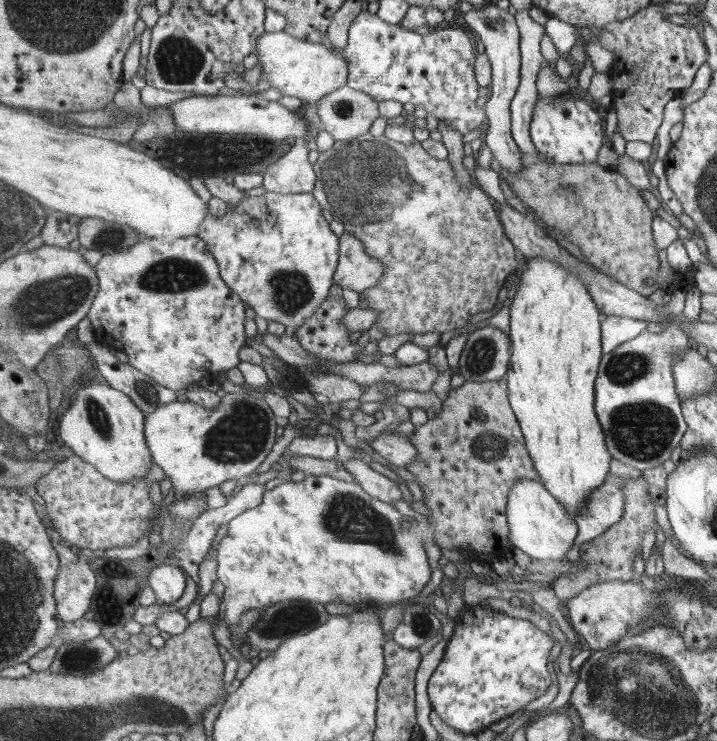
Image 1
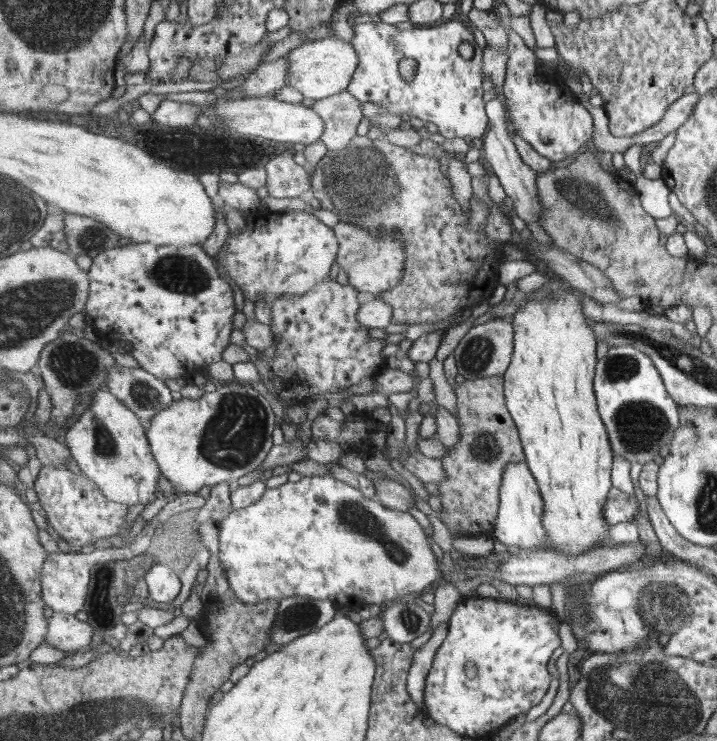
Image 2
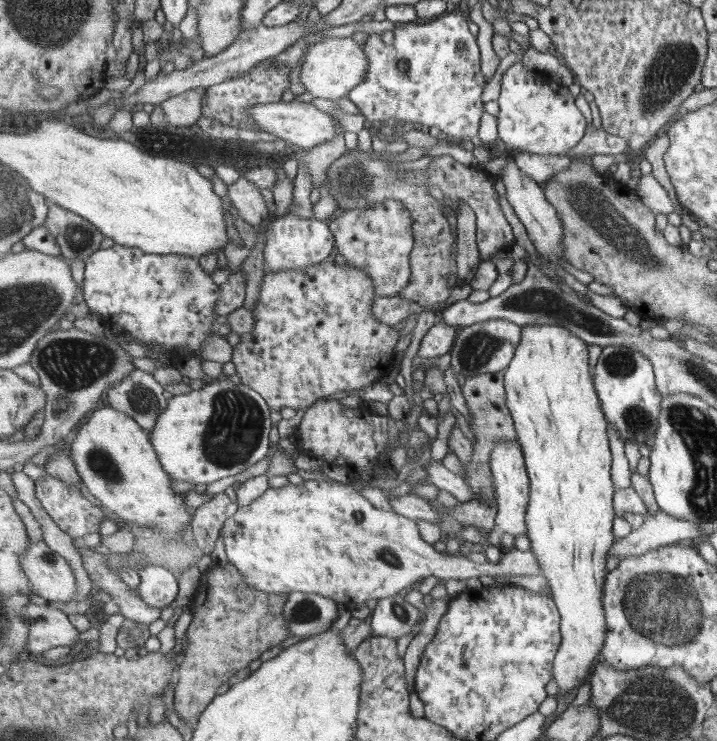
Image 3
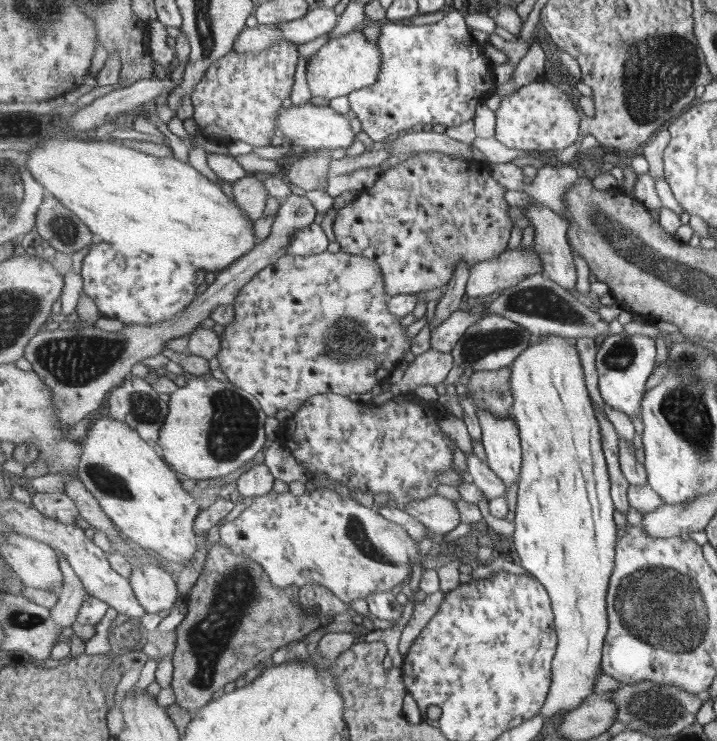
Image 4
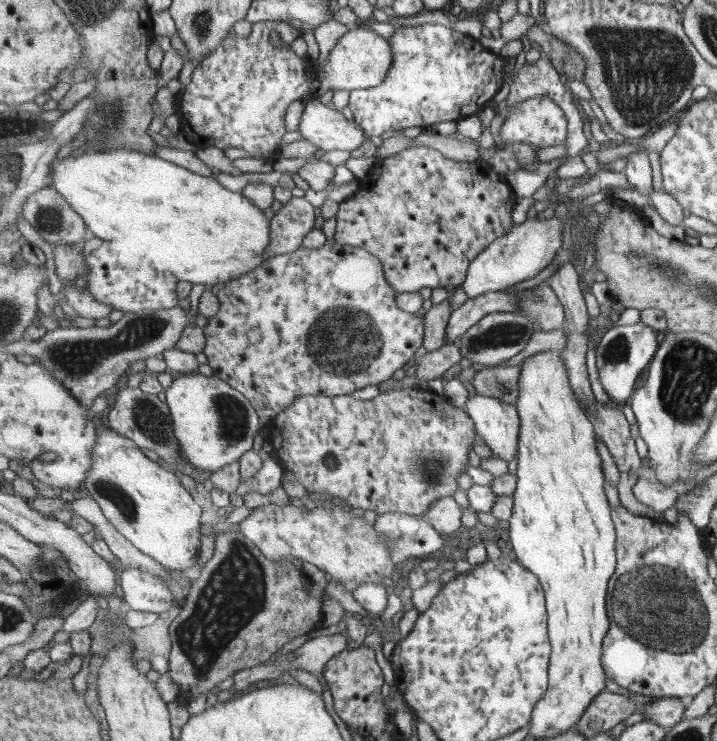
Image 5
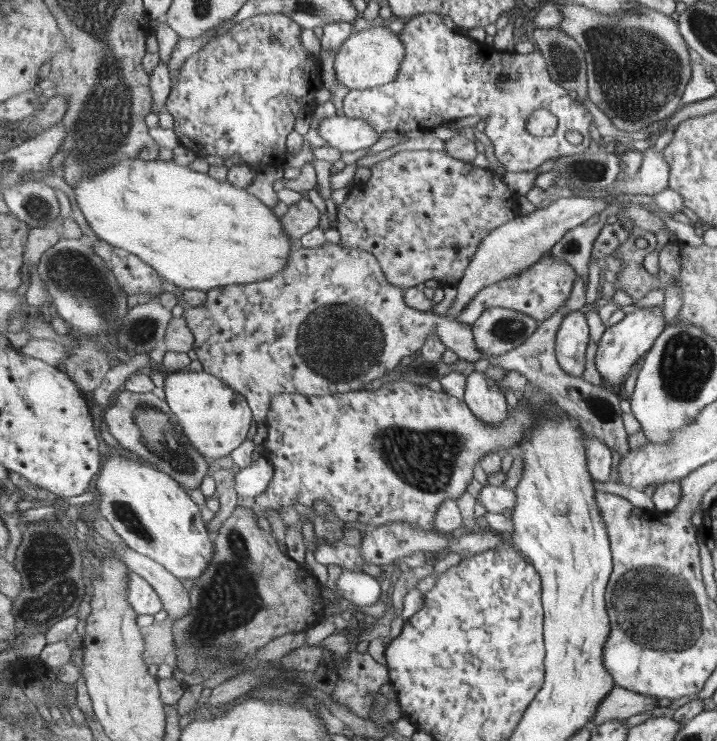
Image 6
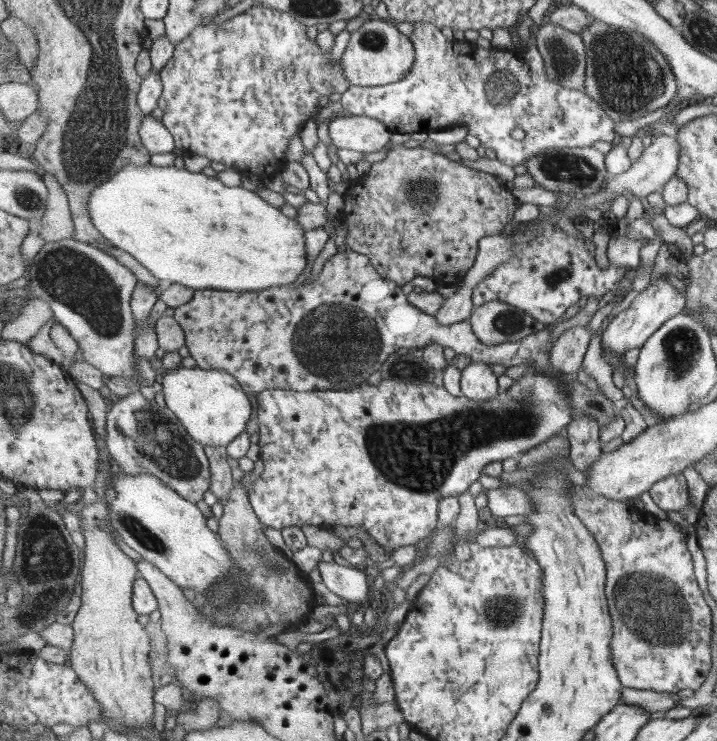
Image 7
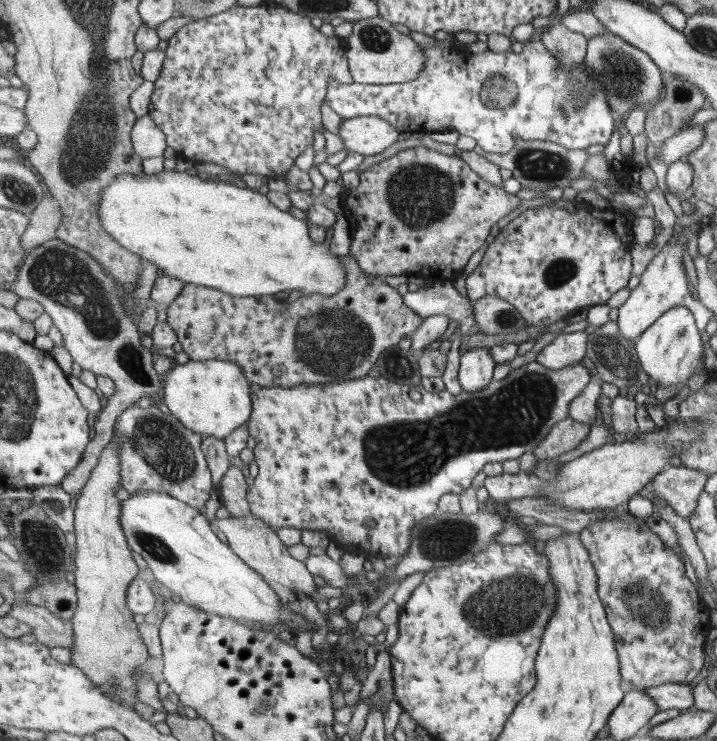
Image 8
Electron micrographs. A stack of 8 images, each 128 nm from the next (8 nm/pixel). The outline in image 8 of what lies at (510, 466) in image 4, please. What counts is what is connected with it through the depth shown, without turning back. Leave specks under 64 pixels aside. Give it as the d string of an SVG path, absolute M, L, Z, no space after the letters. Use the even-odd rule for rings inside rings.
M489 347L468 349L461 357L459 380L465 391L477 392L493 381L493 370L498 363L493 360Z

